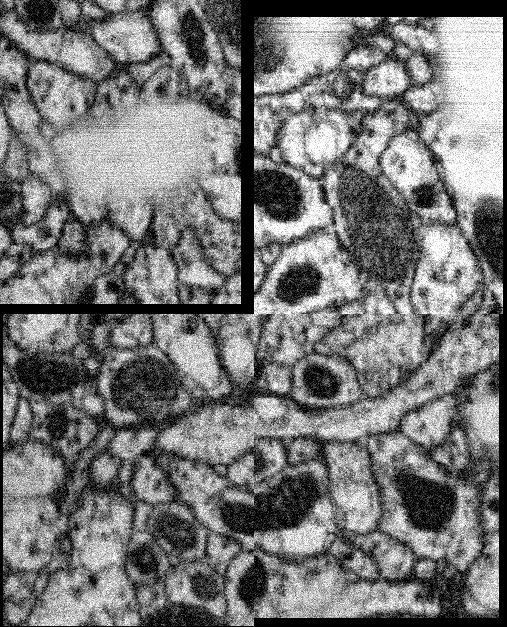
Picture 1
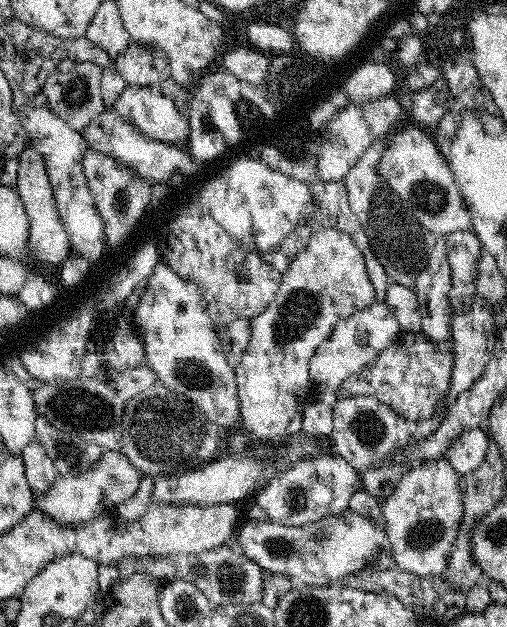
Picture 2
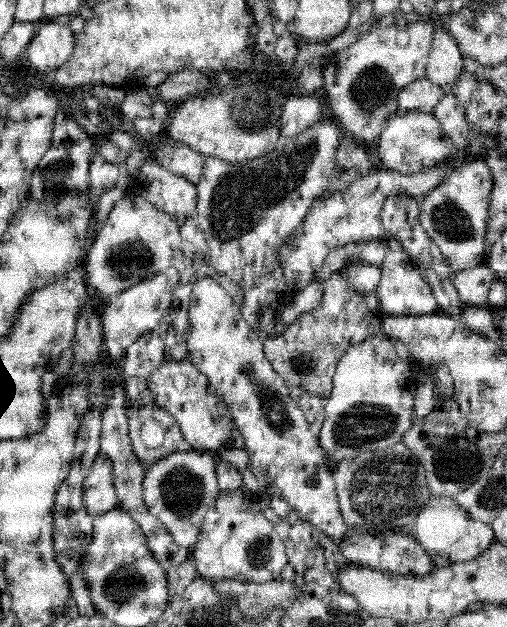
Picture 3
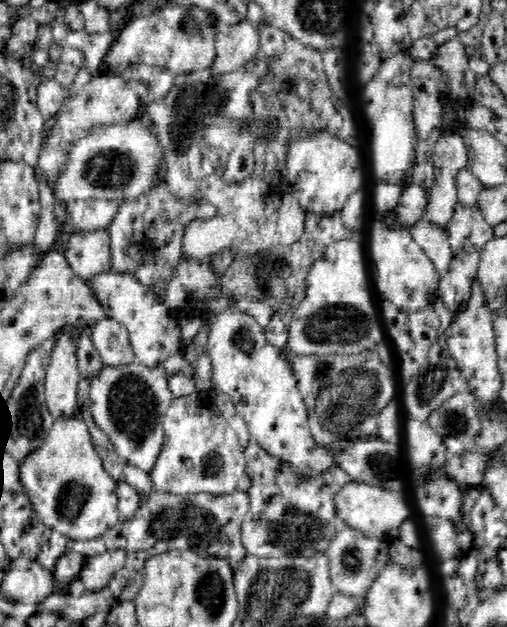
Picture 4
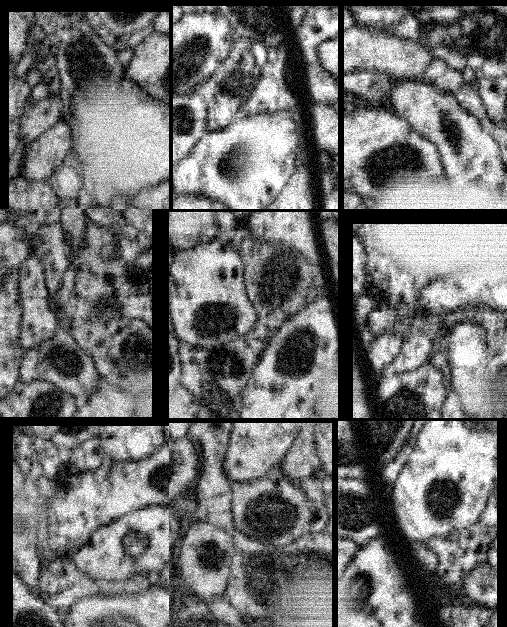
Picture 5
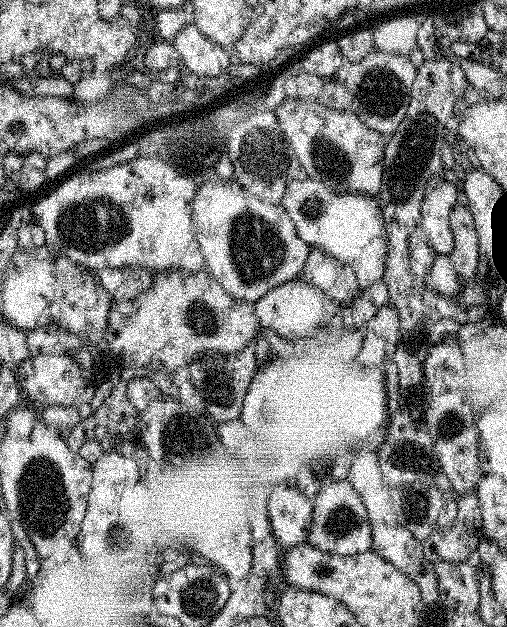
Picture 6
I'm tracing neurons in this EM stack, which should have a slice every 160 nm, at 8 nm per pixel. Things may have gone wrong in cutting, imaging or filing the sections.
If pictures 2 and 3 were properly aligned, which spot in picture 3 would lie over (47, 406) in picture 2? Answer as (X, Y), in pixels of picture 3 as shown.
(497, 462)

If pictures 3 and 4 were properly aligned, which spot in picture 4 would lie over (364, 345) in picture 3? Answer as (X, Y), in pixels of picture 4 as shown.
(331, 247)

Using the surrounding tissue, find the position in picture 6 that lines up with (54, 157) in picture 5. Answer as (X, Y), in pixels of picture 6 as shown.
(440, 243)

